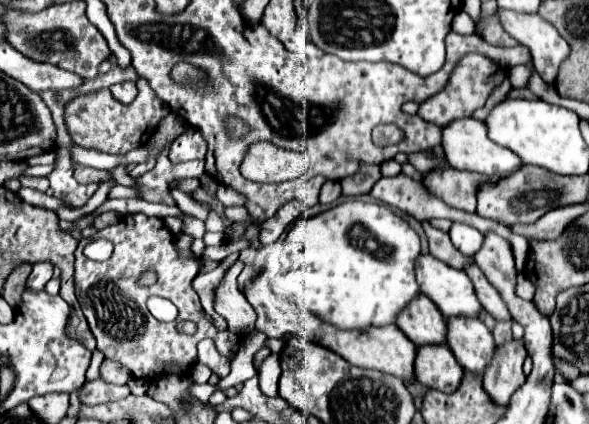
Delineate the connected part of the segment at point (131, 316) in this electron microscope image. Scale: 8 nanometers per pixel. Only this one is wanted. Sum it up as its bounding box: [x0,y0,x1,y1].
[74,213,238,379]

